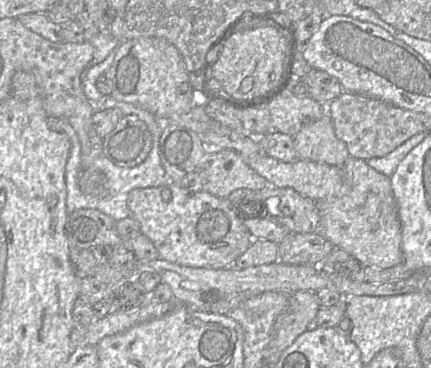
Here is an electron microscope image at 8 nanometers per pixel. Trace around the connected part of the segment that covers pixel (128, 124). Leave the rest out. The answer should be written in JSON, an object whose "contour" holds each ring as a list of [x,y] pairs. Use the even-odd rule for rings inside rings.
{"contour":[[[133,114],[123,115],[115,128],[103,138],[103,154],[119,167],[134,167],[147,158],[152,143],[152,134],[144,121]]]}

